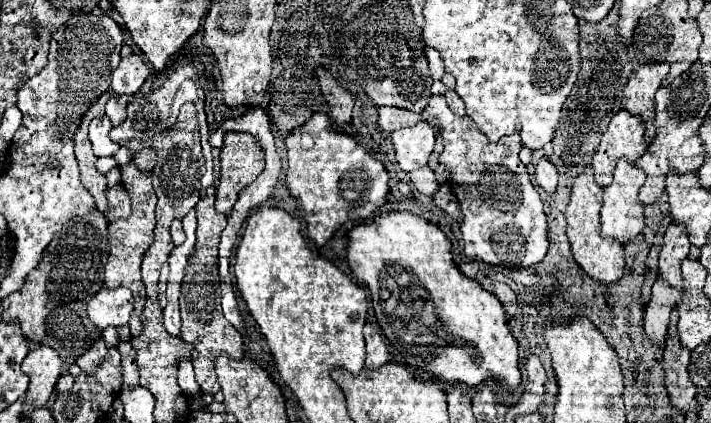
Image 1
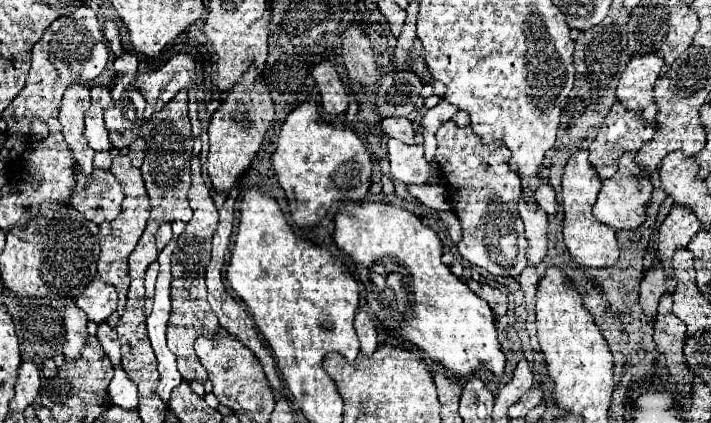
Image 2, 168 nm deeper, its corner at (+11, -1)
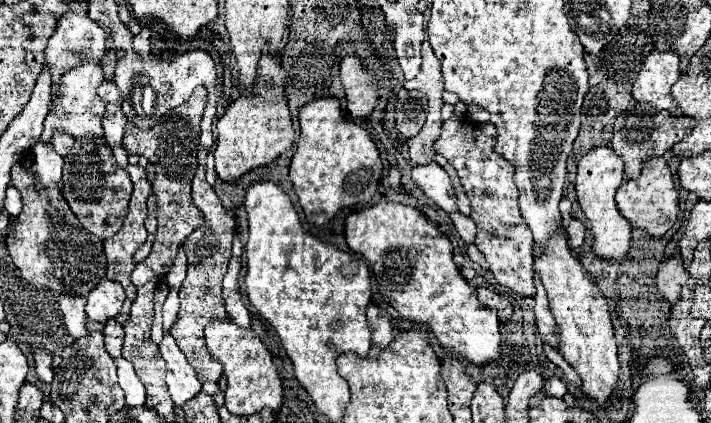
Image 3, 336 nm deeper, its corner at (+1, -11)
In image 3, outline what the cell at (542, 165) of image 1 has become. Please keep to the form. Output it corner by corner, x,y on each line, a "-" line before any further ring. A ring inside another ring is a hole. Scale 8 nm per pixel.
570,218
568,226
566,226
566,232
568,232
570,246
572,248
580,248
582,242
584,242
584,238
586,238
586,228
582,226
582,222
576,220
576,218

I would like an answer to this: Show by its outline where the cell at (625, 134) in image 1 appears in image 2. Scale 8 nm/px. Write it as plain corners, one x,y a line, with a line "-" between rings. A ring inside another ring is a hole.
616,102
616,104
610,108
610,112
608,112
608,116
606,116
606,120
604,120
604,126
600,128
600,134
596,136
596,140
594,140
592,146
590,146
590,162
592,162
592,166
598,170
600,178
602,178
602,180
612,178
612,176
616,174
616,170
618,170
618,158
620,158
624,152
638,152
640,146
654,136
656,126
658,126
656,122
644,122
644,120
640,118
640,112
628,110
622,102

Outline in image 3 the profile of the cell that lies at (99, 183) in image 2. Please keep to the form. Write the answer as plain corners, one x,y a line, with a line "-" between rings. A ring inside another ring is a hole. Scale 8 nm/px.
76,140
70,154
66,156
64,172
64,198
72,212
78,216
80,224
100,236
102,240
114,236
122,228
122,220
128,216
128,202
132,192
132,182
126,170
118,168
112,150
102,142
102,148
90,140

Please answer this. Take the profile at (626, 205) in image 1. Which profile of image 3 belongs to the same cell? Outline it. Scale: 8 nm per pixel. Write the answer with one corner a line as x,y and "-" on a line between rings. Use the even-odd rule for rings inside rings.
650,158
642,166
642,172
636,180
624,182
616,192
616,204
622,216
630,222
634,228
646,230
652,238
660,238
666,234
666,230
672,228
672,224
678,218
678,188
672,182
672,174
668,170
666,158

